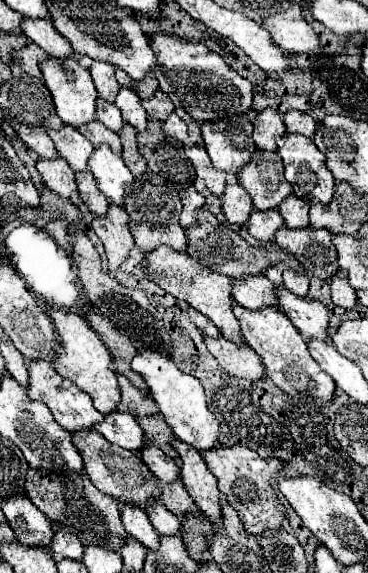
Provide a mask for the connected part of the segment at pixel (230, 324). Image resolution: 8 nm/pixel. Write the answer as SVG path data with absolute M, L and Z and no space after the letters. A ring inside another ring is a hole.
M161 246L145 254L145 266L147 266L145 268L147 276L153 282L157 282L175 298L185 300L189 306L193 306L201 314L207 314L209 320L219 328L219 332L227 336L227 340L235 340L235 344L245 344L239 322L235 320L235 314L233 314L235 298L231 296L231 278L223 274L215 274L209 268L203 268L203 264L199 264L199 260L191 258L187 252L175 252L167 246Z

